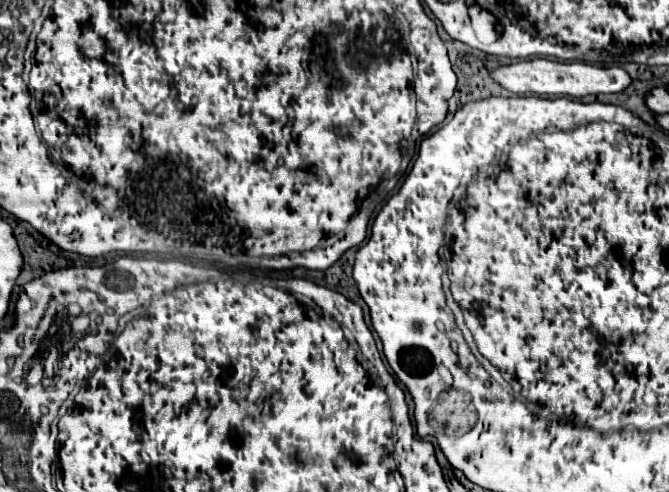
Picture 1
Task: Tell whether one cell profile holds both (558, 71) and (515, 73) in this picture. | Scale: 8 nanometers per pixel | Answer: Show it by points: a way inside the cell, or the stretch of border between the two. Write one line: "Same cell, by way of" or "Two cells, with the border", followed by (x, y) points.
Same cell, by way of (537, 72)

